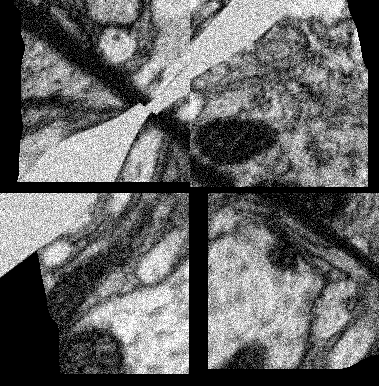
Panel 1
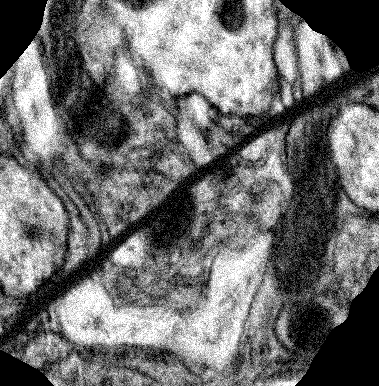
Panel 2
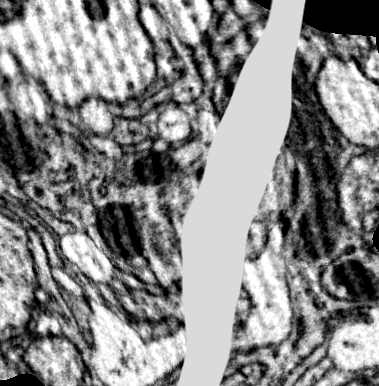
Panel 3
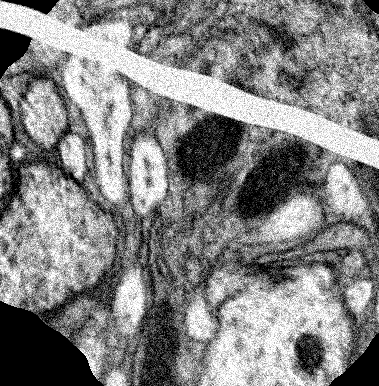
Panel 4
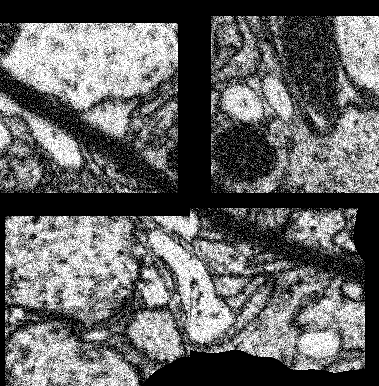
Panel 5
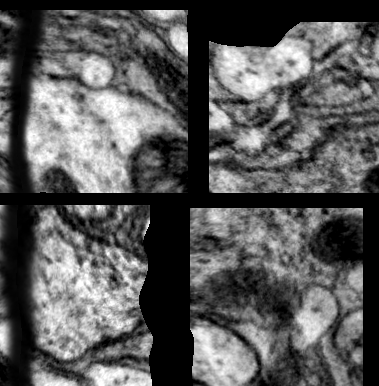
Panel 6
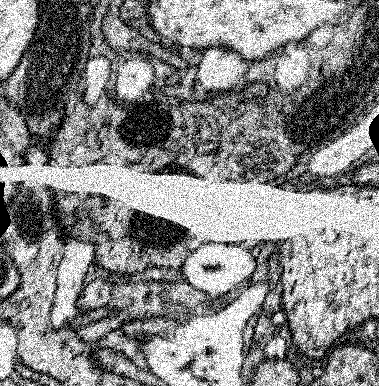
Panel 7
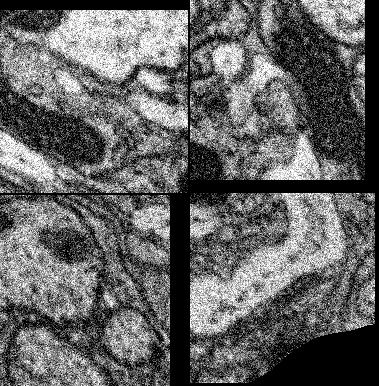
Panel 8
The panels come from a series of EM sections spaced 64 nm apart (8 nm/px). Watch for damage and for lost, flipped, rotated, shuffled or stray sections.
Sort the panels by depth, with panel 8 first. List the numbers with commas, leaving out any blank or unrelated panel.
8, 2, 3, 7, 5, 4, 1, 6

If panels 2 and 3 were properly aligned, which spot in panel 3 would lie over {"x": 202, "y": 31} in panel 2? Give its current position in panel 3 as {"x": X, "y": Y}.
{"x": 79, "y": 27}

